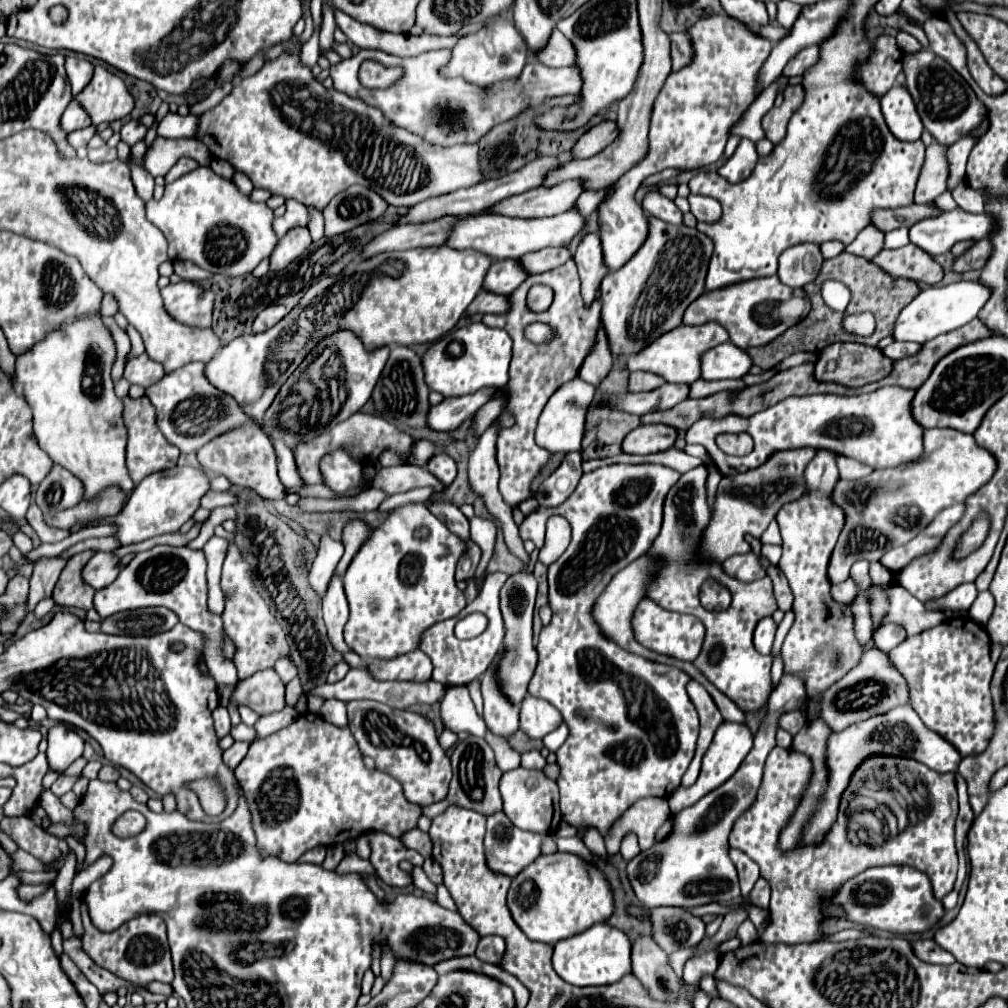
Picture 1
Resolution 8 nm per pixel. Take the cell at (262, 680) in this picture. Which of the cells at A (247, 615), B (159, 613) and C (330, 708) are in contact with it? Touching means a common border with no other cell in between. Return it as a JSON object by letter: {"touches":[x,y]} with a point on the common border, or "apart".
{"A":{"touches":[255,672]},"B":"apart","C":"apart"}

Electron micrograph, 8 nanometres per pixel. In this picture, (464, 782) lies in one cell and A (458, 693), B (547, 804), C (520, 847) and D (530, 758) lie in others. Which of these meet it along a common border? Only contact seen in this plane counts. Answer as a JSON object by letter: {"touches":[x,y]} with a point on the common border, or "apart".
{"A":{"touches":[476,735]},"B":{"touches":[499,791]},"C":{"touches":[494,812]},"D":"apart"}

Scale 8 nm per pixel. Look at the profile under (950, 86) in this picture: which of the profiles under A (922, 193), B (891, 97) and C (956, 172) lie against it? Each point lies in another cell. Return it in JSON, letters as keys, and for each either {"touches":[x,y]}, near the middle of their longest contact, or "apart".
{"A":{"touches":[940,143]},"B":{"touches":[915,106]},"C":{"touches":[959,139]}}

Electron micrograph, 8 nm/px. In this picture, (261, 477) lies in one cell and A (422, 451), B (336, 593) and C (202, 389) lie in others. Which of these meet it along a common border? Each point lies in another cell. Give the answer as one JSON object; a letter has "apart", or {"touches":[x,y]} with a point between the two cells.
{"A":"apart","B":"apart","C":{"touches":[226,432]}}

